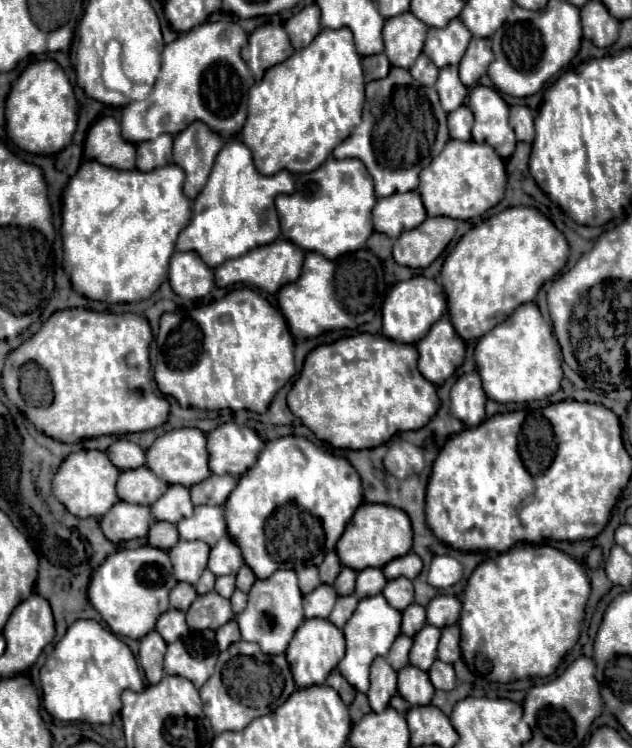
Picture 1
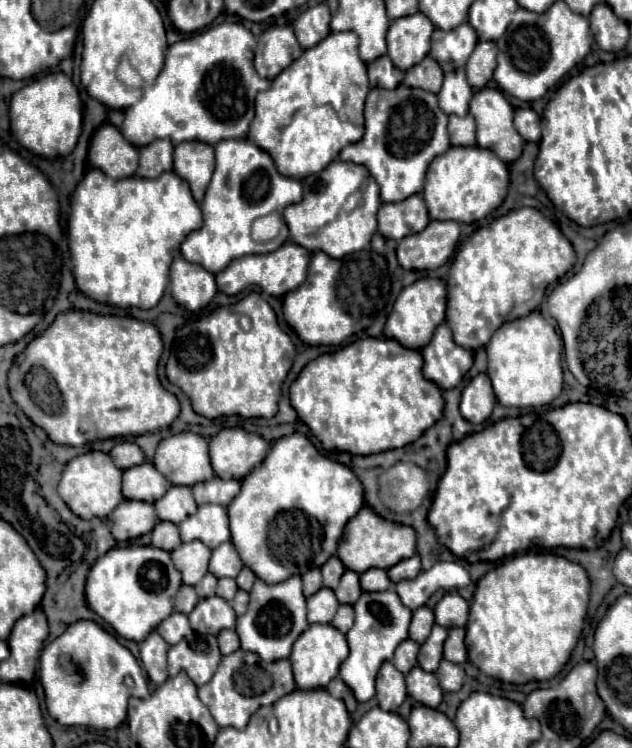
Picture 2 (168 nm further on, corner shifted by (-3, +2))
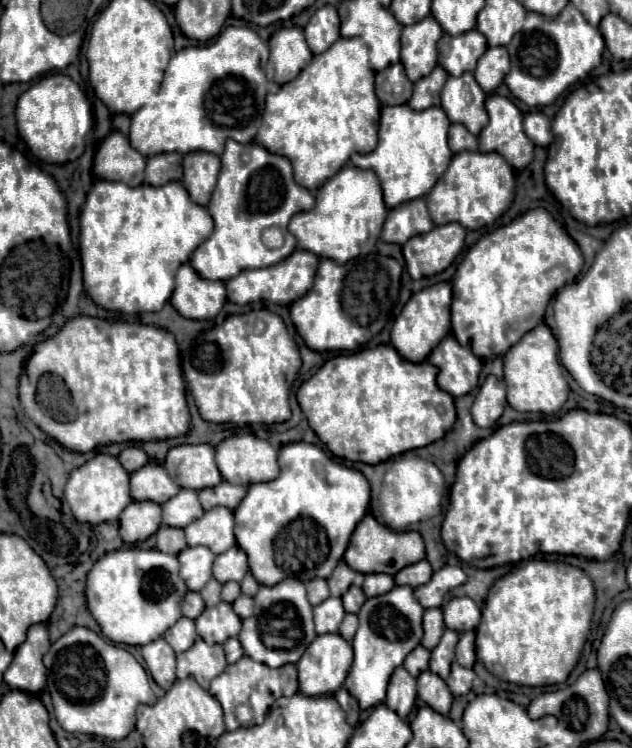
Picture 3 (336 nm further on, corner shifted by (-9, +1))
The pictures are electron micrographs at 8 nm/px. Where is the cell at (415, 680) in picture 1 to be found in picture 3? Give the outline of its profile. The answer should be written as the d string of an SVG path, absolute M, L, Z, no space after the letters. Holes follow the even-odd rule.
M425 670L417 678L417 694L419 698L429 704L439 714L447 714L453 702L453 694L449 692L449 686L443 678L437 678L437 674Z

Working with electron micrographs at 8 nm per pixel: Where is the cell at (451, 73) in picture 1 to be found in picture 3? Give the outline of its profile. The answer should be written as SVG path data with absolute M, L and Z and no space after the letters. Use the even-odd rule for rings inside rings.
M471 72L463 76L449 76L441 90L441 108L449 114L449 122L461 122L471 134L479 134L487 122L485 114L487 94L477 86Z

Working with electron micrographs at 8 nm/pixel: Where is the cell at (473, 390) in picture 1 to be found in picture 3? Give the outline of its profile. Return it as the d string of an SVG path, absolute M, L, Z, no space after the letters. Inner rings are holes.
M487 376L485 384L479 388L479 394L473 402L471 414L477 426L491 428L505 410L505 384L499 382L495 376Z

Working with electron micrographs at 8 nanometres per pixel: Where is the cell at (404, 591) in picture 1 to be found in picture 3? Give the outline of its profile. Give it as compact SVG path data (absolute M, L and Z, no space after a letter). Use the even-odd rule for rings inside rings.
M445 566L439 572L435 572L425 586L415 588L415 596L423 608L437 608L441 606L445 594L451 588L461 586L465 580L467 576L459 566Z

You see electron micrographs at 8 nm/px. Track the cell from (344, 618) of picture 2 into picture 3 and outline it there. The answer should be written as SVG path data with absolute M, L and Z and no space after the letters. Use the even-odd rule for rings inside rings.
M345 614L345 618L343 618L343 622L341 622L341 628L339 628L339 634L347 640L347 642L351 642L353 640L353 634L357 632L357 616L355 614Z

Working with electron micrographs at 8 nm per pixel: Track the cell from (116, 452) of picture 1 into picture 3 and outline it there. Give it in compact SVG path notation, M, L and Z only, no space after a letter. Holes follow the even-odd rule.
M129 446L129 448L125 448L125 450L119 454L119 462L121 462L121 466L123 466L127 472L135 472L135 470L139 470L141 466L145 466L145 464L149 462L149 458L147 458L147 454L145 454L141 448Z

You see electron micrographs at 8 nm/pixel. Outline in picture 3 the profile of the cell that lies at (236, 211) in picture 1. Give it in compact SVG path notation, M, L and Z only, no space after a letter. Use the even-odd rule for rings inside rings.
M229 140L221 156L219 180L207 206L209 214L215 220L215 230L193 252L193 270L197 270L201 278L227 282L241 270L273 266L273 262L281 262L281 258L287 258L295 250L295 238L287 230L291 216L311 210L313 202L313 194L303 186L297 186L297 182L293 180L291 162L287 158L271 154L259 144L239 144ZM271 226L279 226L285 236L285 244L277 250L269 250L261 242L261 232Z

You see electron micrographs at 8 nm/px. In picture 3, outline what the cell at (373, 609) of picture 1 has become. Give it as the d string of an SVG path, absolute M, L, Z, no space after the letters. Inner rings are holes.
M395 586L391 592L377 598L369 598L361 606L361 612L357 614L359 630L353 638L355 662L343 684L349 694L359 702L361 710L373 708L385 700L387 684L393 670L401 666L405 656L421 642L423 612L425 608L417 602L417 598L413 598L411 586Z

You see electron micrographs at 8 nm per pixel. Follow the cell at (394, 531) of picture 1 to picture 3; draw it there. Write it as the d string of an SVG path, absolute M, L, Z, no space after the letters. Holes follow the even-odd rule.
M367 514L357 524L357 530L353 532L353 538L345 550L345 562L349 562L349 566L361 574L381 572L381 574L395 576L401 568L419 562L421 558L425 558L425 546L419 532L393 532L381 526L371 514Z

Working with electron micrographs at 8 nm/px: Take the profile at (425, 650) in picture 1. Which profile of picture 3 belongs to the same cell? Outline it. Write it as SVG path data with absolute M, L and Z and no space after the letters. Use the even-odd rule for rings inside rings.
M445 630L441 642L437 644L437 648L431 650L431 662L429 662L429 670L439 674L441 678L449 676L451 670L451 662L455 660L455 646L459 642L459 634L455 630Z

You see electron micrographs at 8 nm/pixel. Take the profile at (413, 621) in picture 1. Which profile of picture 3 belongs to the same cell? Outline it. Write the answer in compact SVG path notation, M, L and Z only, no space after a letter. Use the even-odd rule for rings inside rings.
M441 608L425 610L425 616L423 616L423 630L425 630L425 634L423 634L421 646L425 646L427 650L433 650L433 646L437 646L437 642L441 640L441 634L445 632Z

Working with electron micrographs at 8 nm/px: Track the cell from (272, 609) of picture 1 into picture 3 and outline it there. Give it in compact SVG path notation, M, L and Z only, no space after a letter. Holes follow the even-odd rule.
M285 578L285 582L279 582L277 586L261 586L253 600L253 616L245 618L245 626L239 632L245 656L271 668L297 664L313 638L317 638L313 628L313 606L307 600L305 584L295 578Z

